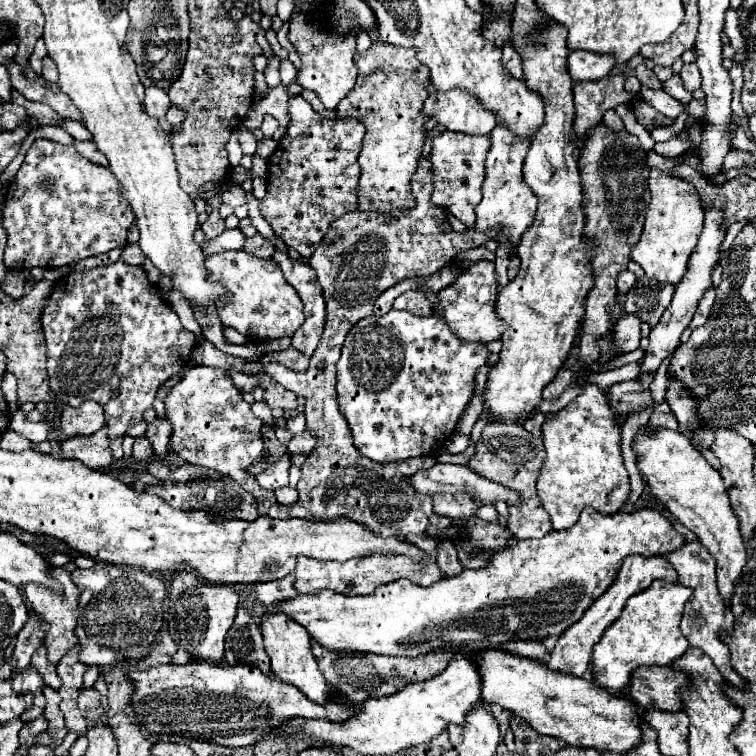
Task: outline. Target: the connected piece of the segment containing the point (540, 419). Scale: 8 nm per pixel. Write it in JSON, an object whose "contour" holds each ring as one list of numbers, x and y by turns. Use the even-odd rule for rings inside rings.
{"contour":[[538,412,536,416,532,416,532,418,528,418,528,420,524,422,524,428,526,428,528,432,532,432,534,436,542,436,542,424,544,424,544,420,546,420,546,416,544,416,542,412]]}

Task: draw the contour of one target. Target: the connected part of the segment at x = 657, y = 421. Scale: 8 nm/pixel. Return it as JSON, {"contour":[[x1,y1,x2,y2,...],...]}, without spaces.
{"contour":[[666,401,654,408,647,425,650,428,668,428,679,431,678,420]]}

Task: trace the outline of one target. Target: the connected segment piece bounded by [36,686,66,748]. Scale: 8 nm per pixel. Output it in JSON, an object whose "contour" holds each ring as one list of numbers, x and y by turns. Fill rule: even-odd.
{"contour":[[44,686,44,696,46,696,46,708,44,708,44,718,48,720,48,730,42,732,40,736,36,736,36,744,42,744,46,748,56,748,62,744,64,736,66,736,66,726,64,726,64,718,62,712,58,708,60,704,60,694,48,686]]}

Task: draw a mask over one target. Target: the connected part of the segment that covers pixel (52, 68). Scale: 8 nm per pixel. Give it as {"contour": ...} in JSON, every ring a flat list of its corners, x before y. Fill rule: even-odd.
{"contour":[[46,56,44,60,42,60,42,78,44,80,48,80,48,82,56,82,58,80,58,72,56,72,56,64]]}

